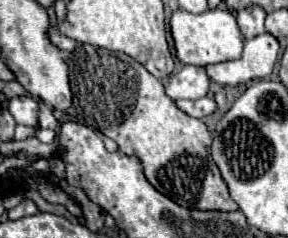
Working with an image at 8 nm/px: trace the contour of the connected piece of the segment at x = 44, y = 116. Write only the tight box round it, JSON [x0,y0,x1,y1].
[39,102,59,128]

